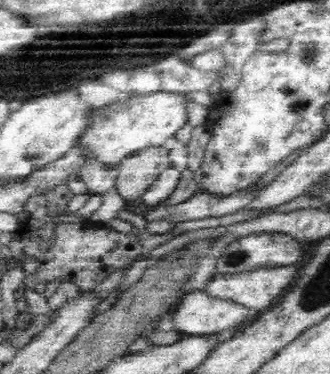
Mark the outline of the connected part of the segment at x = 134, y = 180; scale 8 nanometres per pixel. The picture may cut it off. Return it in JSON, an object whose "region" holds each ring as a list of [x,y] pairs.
{"region":[[[168,146],[149,148],[148,151],[141,151],[125,160],[118,168],[114,186],[115,193],[125,204],[136,205],[139,200],[143,200],[145,192],[149,191],[149,188],[151,188],[158,179],[158,176],[170,167]]]}

